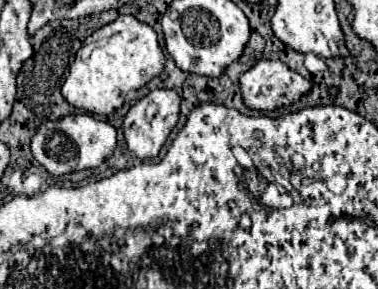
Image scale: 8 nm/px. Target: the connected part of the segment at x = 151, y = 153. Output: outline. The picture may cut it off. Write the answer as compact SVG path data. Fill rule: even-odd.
M153 89L129 109L129 113L125 115L125 121L123 121L123 135L125 135L127 147L137 157L151 159L161 151L163 143L167 141L171 129L175 127L175 123L179 119L179 101L181 99L173 89Z

